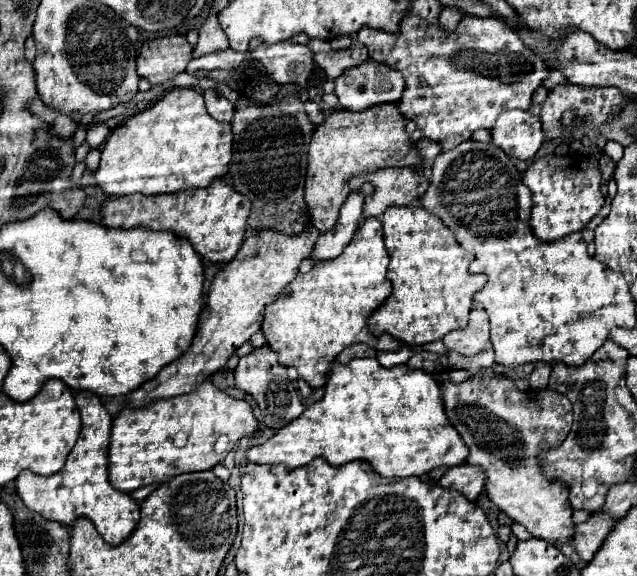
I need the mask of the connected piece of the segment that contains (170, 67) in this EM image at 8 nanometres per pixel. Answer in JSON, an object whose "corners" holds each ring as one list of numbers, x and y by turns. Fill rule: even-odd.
{"corners":[[182,34,152,40,142,46,138,56,138,74,150,80,154,86,164,84,176,74,186,72,186,66,192,60,192,50,192,44,188,44,186,36]]}

